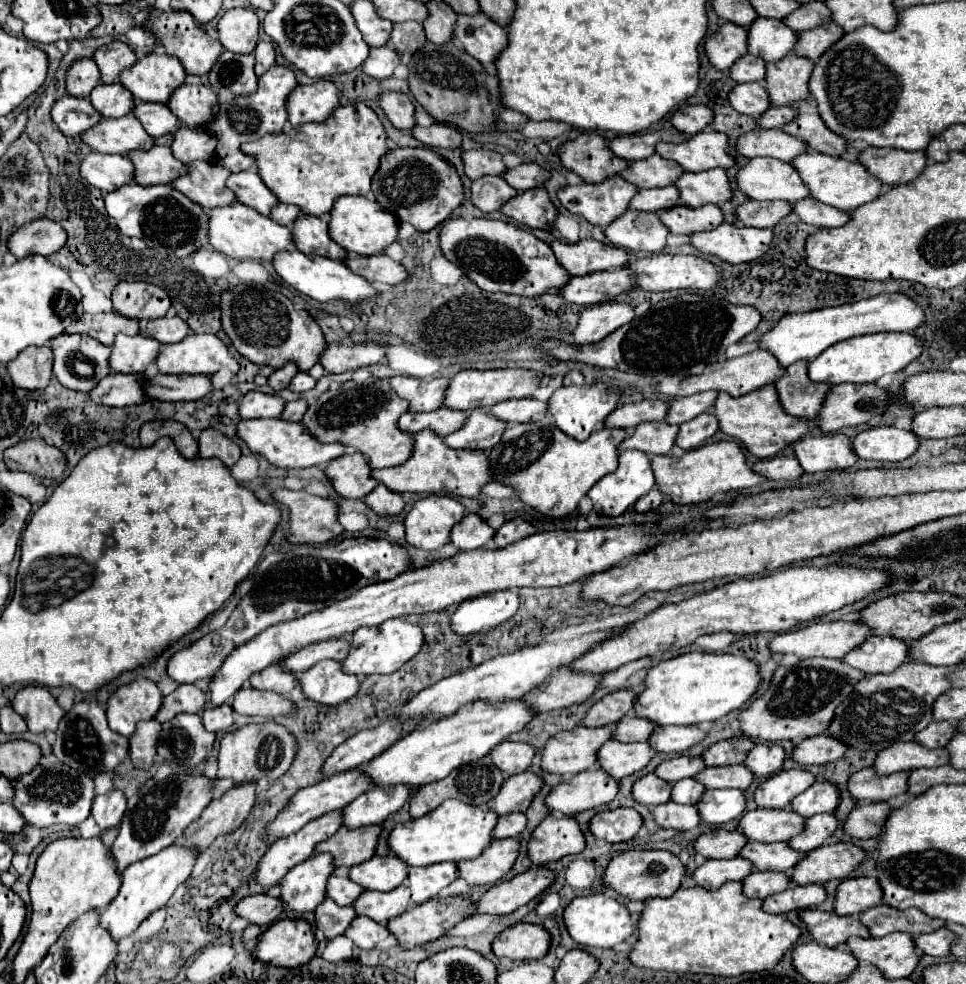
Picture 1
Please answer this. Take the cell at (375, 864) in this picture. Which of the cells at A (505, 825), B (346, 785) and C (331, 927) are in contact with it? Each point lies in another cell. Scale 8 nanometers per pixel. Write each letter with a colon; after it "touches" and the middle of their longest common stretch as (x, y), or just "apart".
A: apart
B: apart
C: apart

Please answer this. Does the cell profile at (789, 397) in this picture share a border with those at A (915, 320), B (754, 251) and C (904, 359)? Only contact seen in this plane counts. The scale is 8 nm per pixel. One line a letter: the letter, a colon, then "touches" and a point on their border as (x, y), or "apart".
A: touches (798, 361)
B: apart
C: touches (813, 380)

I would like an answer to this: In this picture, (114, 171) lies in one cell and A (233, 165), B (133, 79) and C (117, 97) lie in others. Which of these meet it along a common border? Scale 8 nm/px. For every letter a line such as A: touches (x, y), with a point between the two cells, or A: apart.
A: apart
B: apart
C: apart

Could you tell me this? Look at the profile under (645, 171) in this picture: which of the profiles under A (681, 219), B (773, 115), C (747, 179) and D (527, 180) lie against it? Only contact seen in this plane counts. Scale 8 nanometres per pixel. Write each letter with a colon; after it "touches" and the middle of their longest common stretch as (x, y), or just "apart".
A: apart
B: apart
C: apart
D: apart

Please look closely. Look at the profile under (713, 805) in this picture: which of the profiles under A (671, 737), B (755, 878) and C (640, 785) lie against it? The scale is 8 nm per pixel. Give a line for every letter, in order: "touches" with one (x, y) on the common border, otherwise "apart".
A: apart
B: apart
C: apart

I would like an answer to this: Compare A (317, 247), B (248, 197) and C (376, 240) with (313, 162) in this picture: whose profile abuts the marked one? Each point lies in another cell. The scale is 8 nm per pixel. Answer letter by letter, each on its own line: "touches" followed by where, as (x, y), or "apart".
A: touches (315, 215)
B: touches (268, 188)
C: touches (344, 195)

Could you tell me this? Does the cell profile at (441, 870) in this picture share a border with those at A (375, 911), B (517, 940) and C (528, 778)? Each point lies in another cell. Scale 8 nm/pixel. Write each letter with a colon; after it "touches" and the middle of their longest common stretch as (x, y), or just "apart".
A: touches (410, 891)
B: apart
C: apart

